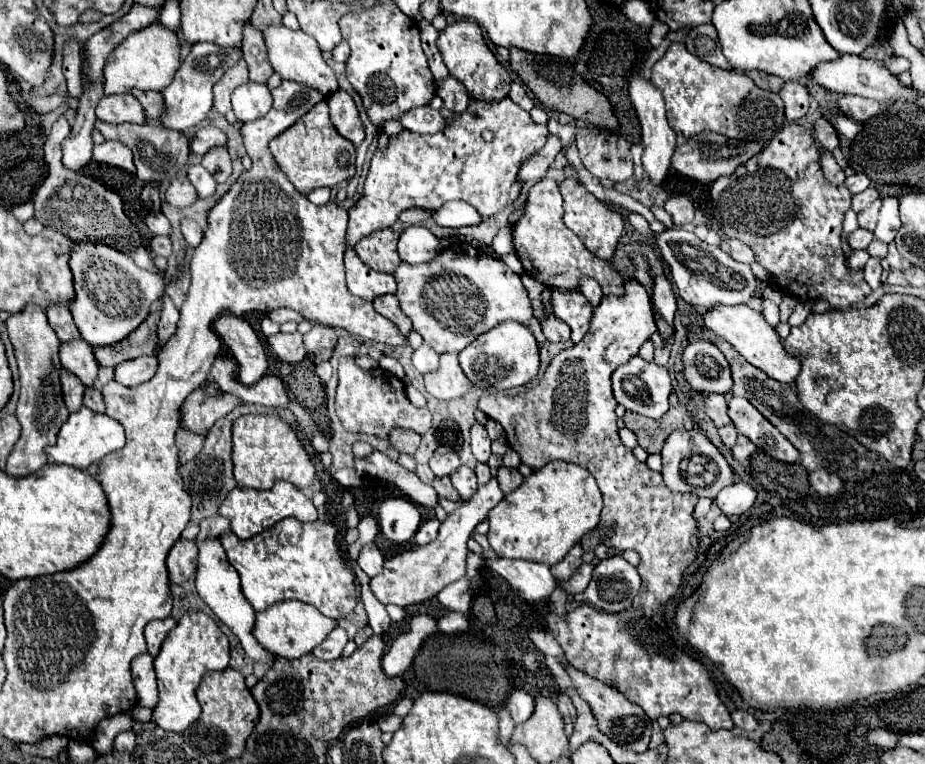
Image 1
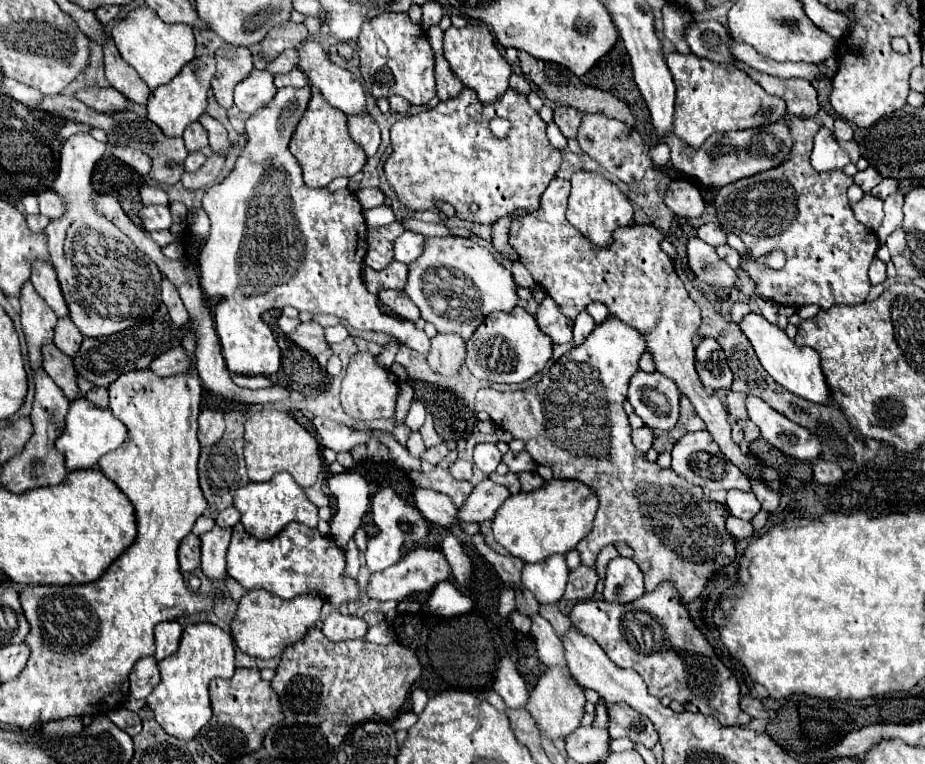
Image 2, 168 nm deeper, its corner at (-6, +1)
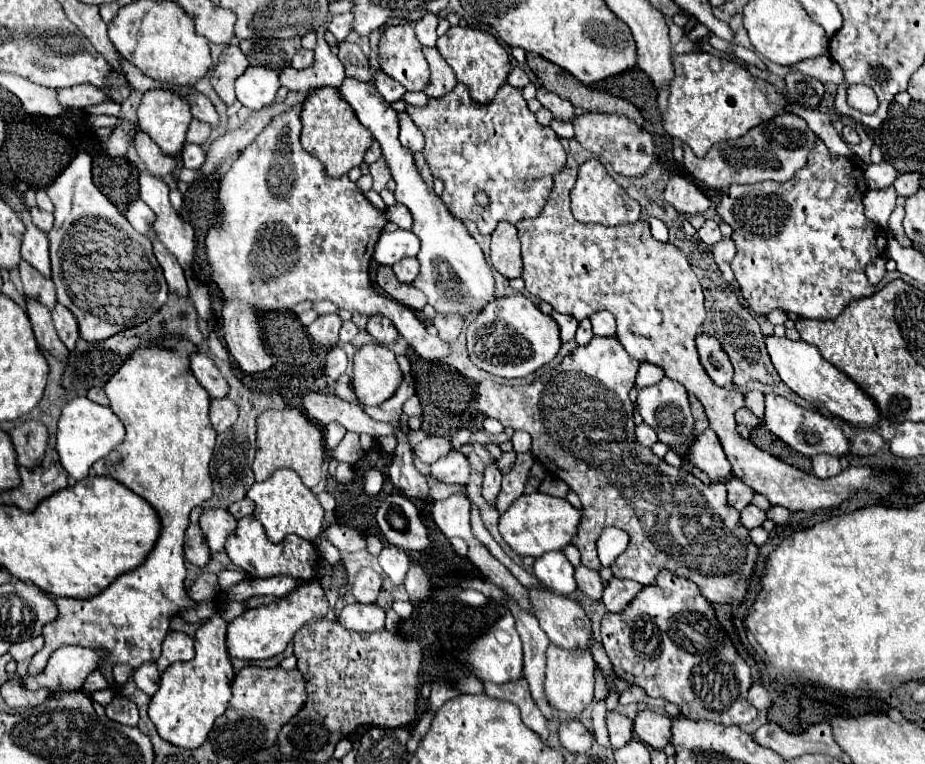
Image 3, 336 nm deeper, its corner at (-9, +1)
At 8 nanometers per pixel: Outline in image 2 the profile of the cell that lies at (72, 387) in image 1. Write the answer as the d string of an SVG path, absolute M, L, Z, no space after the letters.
M46 343L42 347L42 367L44 371L54 379L54 383L66 393L70 401L78 397L78 385L76 385L76 369L72 365L72 359L56 349L54 343Z

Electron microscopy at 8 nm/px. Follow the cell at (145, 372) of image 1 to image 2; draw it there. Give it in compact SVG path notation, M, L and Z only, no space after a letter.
M176 347L176 349L160 355L158 359L154 359L150 369L160 377L168 377L168 375L178 375L178 373L188 373L190 365L192 363L190 363L190 357L186 355L186 351L182 347Z

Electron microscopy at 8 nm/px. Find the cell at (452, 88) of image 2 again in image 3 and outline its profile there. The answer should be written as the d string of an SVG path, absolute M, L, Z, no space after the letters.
M423 47L423 55L431 67L431 85L427 85L425 93L429 97L447 95L457 85L457 77L453 73L453 69L443 61L443 57L439 55L439 51L435 47Z

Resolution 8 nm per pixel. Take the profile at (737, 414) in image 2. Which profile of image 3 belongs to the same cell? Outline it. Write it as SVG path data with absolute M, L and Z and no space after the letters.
M749 391L745 393L745 407L759 419L763 419L763 393L761 391Z

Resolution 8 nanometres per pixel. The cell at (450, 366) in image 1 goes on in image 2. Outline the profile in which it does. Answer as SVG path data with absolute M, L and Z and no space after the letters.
M436 333L432 337L432 349L428 353L428 363L434 371L442 375L456 375L466 357L466 343L456 333Z

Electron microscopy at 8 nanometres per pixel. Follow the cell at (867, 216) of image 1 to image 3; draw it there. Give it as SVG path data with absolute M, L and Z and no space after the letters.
M893 187L887 189L879 189L879 191L867 191L867 195L863 197L863 205L865 205L865 215L877 223L879 227L887 229L887 221L891 211L895 209L895 199L897 193Z

